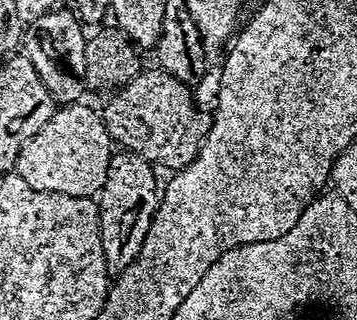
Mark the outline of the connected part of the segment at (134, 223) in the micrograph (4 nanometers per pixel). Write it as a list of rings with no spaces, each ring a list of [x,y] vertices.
[[[113,155],[106,182],[98,193],[102,254],[108,263],[109,273],[121,274],[128,271],[142,250],[150,222],[156,217],[156,209],[162,199],[158,188],[156,192],[156,172],[152,163],[141,156]]]

